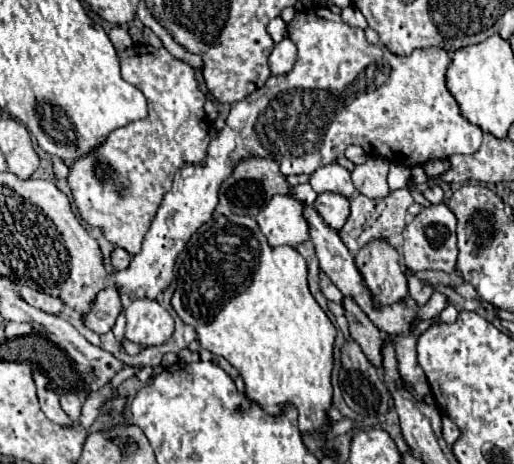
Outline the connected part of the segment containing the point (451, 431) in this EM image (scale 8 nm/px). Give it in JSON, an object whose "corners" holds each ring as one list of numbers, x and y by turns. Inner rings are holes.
{"corners":[[443,415,443,437,445,437,445,441,447,441,449,445,453,445,453,443,461,437,459,427,457,427,447,415]]}

